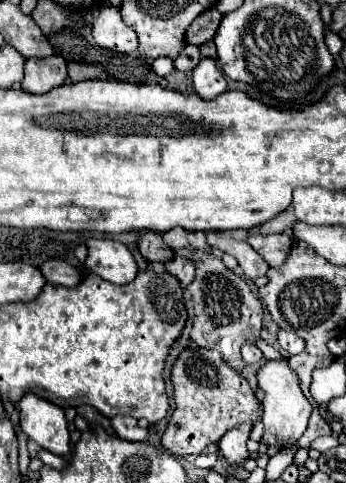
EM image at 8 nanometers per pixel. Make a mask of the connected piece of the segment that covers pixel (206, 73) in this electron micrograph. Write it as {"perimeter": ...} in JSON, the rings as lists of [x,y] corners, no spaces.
{"perimeter":[[[204,57],[196,65],[192,79],[194,79],[194,91],[202,99],[214,99],[226,91],[226,79],[224,79],[222,71],[216,67],[214,59]]]}

